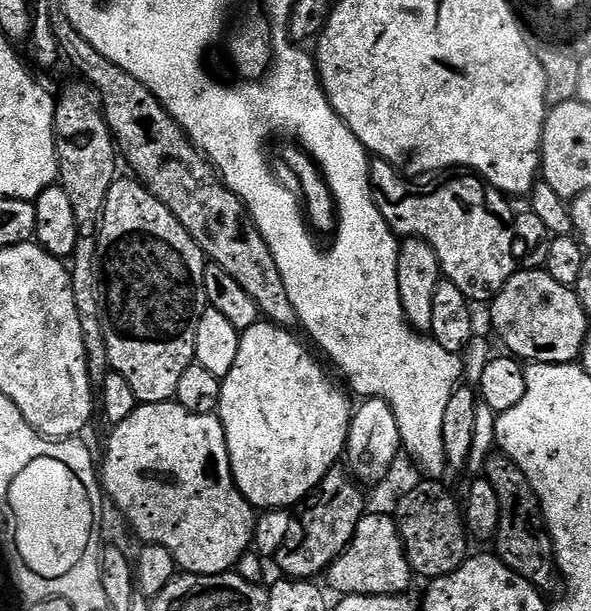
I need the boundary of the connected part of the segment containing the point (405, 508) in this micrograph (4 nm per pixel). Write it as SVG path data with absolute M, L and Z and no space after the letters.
M436 479L421 480L420 485L416 486L414 491L399 498L394 508L394 517L398 522L400 538L404 544L404 554L408 557L408 566L417 578L435 579L442 575L450 575L450 571L454 571L470 556L470 550L468 550L470 534L464 523L461 506L458 501L456 505L455 499L448 494L447 487L440 484L444 483Z

